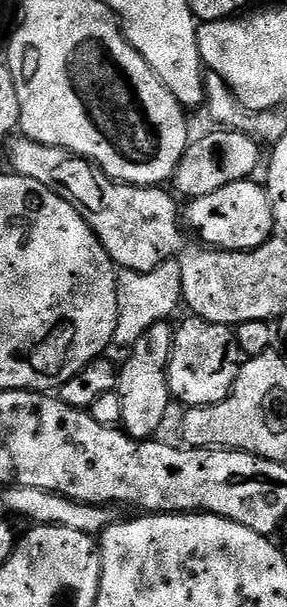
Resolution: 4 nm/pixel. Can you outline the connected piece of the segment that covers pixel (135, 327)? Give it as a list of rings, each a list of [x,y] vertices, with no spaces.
[[[172,258],[164,260],[148,272],[134,272],[124,268],[118,273],[117,279],[119,317],[114,343],[127,350],[137,342],[137,338],[141,338],[141,334],[145,334],[145,330],[149,330],[149,326],[157,326],[157,322],[172,319],[171,315],[178,310],[183,300],[183,266],[178,259]]]

